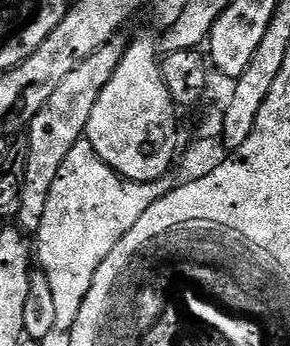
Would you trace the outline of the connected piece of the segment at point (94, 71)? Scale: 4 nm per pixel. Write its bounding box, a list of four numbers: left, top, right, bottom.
[18,35,126,234]

